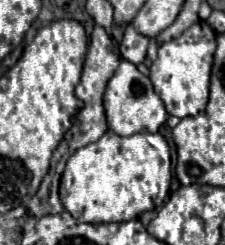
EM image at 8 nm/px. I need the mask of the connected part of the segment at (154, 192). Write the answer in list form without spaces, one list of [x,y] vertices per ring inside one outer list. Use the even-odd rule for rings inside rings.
[[[108,130],[98,142],[92,142],[72,154],[62,174],[62,204],[80,222],[126,222],[146,210],[163,205],[170,193],[171,154],[160,133],[140,132],[128,138]]]

